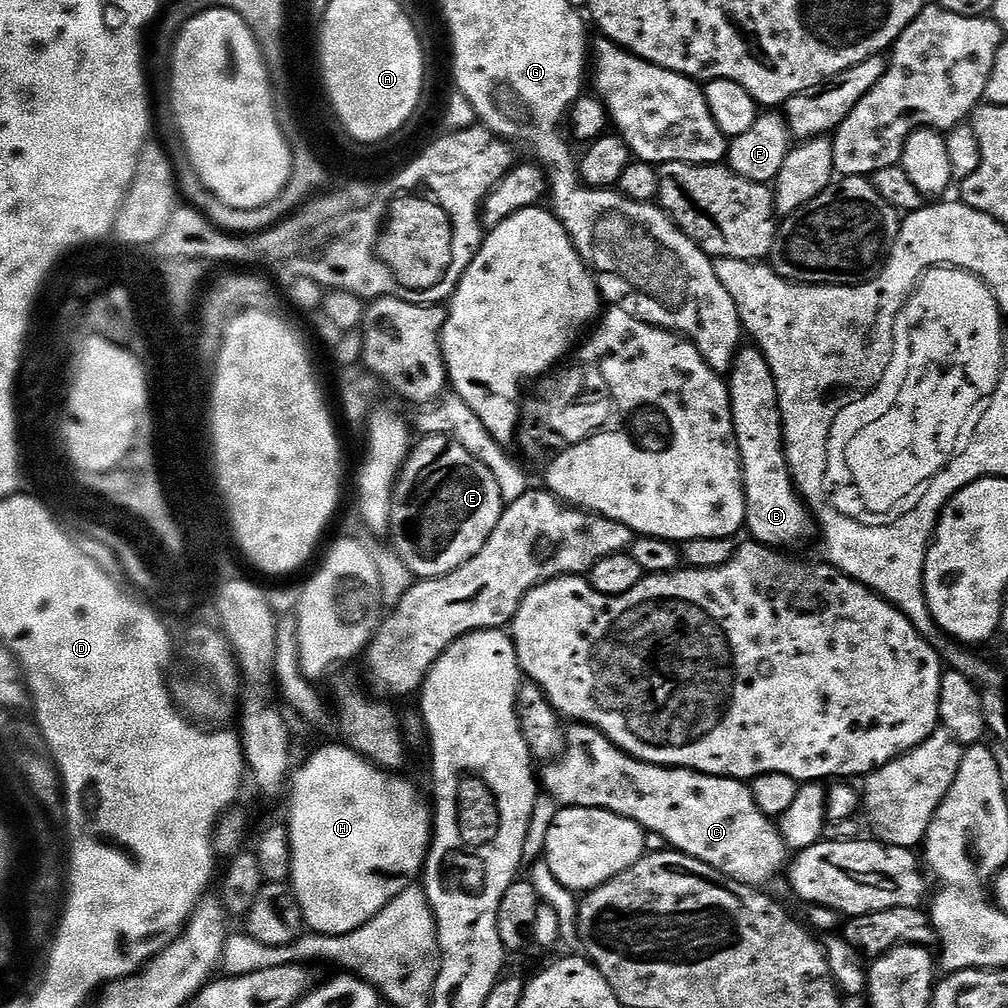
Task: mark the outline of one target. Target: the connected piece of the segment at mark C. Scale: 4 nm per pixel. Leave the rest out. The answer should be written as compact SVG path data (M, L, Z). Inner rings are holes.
M573 723L571 727L566 732L567 747L564 752L555 762L545 763L544 772L542 768L543 791L557 805L565 808L601 808L622 818L630 818L645 833L657 832L668 843L665 845L671 846L675 851L698 858L723 876L743 884L768 886L764 884L770 883L779 872L781 875L789 859L790 849L781 838L773 817L758 810L758 802L754 802L752 789L745 781L691 772L688 768L663 768L661 764L647 764L630 753L623 752L597 728L578 723Z

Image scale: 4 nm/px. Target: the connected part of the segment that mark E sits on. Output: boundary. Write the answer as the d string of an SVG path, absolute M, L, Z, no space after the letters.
M421 435L413 443L408 459L392 486L392 509L388 523L391 547L404 560L413 577L433 580L436 576L445 576L470 562L470 558L486 546L486 538L494 534L494 526L498 526L505 507L502 490L494 474L490 474L490 470L486 470L484 463L470 454L466 446L458 443L453 436Z

